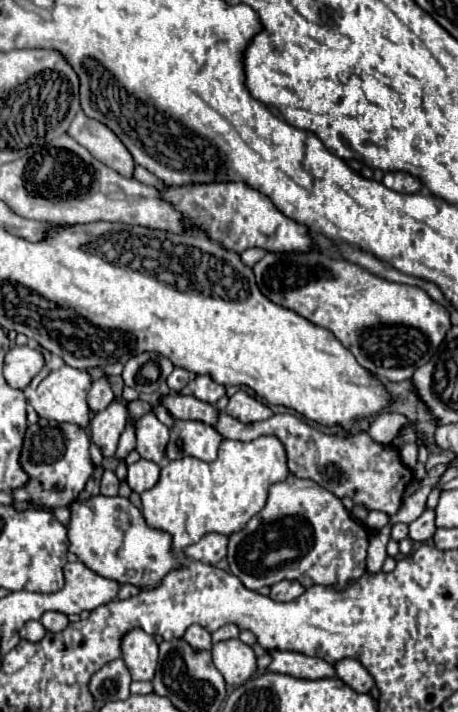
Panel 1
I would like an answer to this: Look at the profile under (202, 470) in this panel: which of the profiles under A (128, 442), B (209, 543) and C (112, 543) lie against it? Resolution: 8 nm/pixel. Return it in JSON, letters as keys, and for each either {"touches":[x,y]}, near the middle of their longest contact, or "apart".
{"A":"apart","B":{"touches":[204,535]},"C":{"touches":[160,529]}}

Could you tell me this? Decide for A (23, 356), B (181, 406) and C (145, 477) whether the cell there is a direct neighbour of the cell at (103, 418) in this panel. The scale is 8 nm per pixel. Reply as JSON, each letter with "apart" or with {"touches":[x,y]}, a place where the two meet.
{"A":"apart","B":"apart","C":"apart"}

